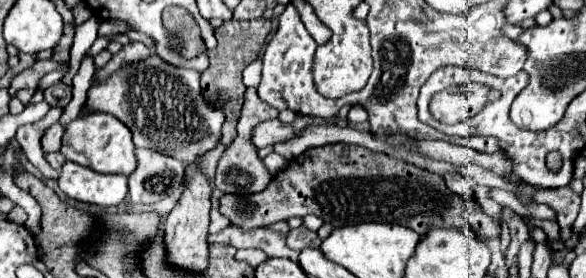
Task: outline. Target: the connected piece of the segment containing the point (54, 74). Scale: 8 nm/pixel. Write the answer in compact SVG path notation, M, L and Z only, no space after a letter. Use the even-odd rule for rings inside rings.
M68 65L65 69L63 70L55 70L52 71L50 73L47 73L41 80L40 83L37 87L37 90L39 90L39 88L41 90L45 90L48 87L50 87L50 85L54 85L54 83L61 81L62 78L68 73L70 69L70 66Z

